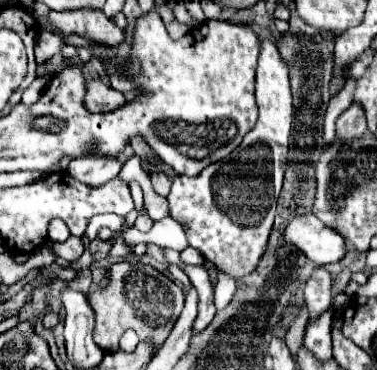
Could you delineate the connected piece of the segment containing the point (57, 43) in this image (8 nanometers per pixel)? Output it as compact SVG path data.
M39 31L37 41L35 41L35 59L37 59L37 63L41 65L47 59L51 59L53 55L57 55L63 45L65 45L63 39L53 35L51 31Z

